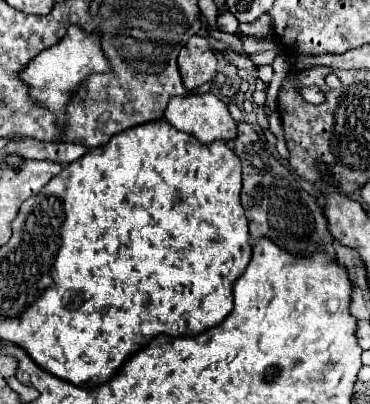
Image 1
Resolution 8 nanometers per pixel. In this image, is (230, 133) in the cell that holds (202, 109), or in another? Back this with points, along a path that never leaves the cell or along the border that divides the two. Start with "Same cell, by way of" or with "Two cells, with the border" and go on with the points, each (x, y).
Same cell, by way of (229, 134)

